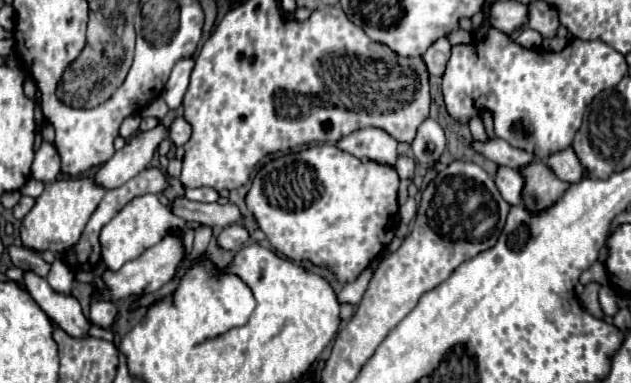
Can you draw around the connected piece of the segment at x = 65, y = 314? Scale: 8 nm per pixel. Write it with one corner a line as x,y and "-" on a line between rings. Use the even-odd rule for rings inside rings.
31,271
25,273
23,283
27,285
29,295
53,319
55,325
59,325
63,331
67,331
73,337
85,337
87,335
89,321
83,317
83,311
81,311
79,301
75,297
55,293
43,277
37,277

